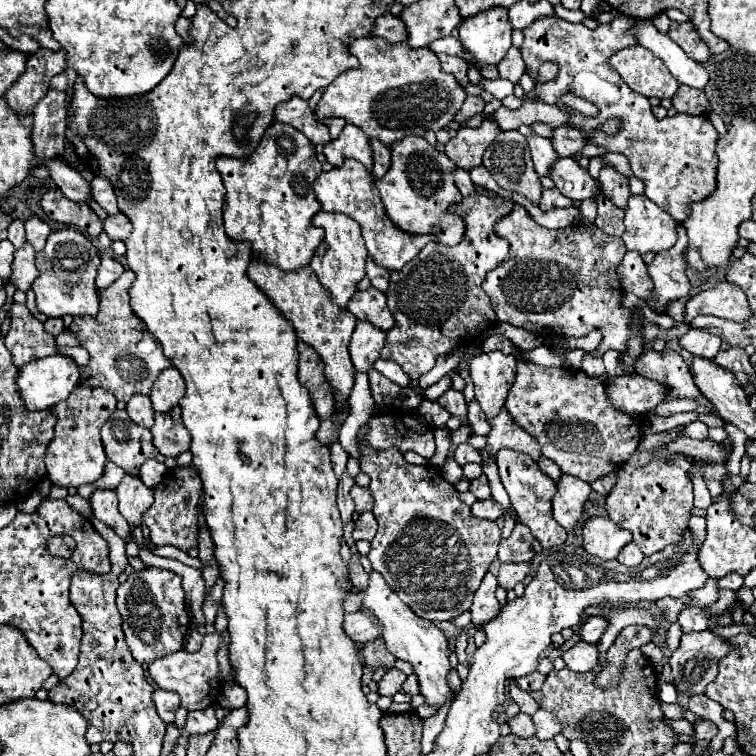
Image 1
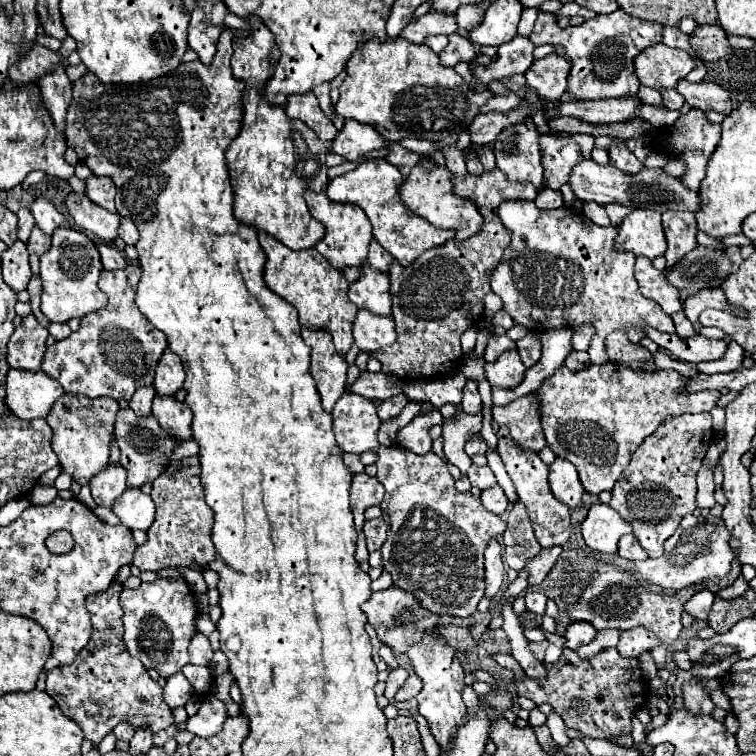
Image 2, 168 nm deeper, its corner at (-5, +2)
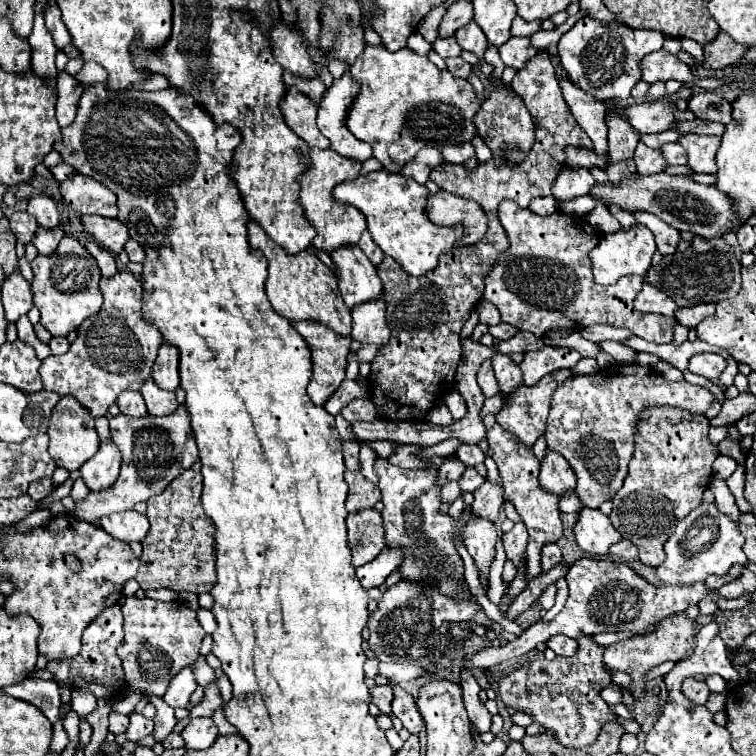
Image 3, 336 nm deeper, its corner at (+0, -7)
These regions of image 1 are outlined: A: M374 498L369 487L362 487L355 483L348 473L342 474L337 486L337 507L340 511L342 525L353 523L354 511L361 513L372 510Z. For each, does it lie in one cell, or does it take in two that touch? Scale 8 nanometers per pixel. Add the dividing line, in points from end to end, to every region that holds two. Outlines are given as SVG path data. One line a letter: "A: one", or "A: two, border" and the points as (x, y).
A: two, border (354, 482), (349, 489), (349, 495), (352, 498), (355, 510)

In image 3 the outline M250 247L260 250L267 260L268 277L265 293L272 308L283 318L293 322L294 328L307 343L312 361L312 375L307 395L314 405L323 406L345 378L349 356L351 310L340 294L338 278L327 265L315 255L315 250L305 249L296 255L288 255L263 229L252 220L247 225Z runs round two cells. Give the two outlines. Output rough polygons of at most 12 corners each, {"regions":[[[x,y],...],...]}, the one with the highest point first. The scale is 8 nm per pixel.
{"regions":[[[252,220],[265,293],[291,322],[350,335],[338,278],[305,249],[288,255]],[[293,322],[307,343],[307,395],[323,406],[345,378],[350,336]]]}

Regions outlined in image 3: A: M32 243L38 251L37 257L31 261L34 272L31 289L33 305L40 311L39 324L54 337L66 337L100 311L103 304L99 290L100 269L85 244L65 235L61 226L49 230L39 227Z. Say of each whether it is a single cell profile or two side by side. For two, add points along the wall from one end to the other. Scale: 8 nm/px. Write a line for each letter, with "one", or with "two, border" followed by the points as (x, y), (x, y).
A: two, border (64, 233), (50, 254), (38, 255)

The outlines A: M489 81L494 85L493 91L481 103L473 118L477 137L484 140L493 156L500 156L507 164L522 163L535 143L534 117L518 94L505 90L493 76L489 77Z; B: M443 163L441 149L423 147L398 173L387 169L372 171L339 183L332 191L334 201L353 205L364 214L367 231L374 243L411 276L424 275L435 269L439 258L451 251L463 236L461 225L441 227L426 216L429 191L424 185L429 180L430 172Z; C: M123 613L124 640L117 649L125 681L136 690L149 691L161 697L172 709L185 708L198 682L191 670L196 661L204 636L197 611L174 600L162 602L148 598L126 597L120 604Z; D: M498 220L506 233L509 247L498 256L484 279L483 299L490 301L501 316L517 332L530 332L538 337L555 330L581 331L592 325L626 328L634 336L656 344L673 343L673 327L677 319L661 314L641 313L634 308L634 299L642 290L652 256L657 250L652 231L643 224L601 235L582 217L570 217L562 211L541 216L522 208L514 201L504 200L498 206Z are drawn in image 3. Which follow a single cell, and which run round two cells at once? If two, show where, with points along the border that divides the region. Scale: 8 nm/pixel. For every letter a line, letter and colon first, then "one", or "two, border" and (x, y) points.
A: one
B: two, border (399, 171), (401, 174), (409, 176), (423, 185)
C: two, border (190, 667), (185, 666), (169, 682), (162, 695), (163, 697)
D: two, border (601, 235), (588, 254), (593, 279), (600, 284), (612, 284), (626, 274), (643, 278)

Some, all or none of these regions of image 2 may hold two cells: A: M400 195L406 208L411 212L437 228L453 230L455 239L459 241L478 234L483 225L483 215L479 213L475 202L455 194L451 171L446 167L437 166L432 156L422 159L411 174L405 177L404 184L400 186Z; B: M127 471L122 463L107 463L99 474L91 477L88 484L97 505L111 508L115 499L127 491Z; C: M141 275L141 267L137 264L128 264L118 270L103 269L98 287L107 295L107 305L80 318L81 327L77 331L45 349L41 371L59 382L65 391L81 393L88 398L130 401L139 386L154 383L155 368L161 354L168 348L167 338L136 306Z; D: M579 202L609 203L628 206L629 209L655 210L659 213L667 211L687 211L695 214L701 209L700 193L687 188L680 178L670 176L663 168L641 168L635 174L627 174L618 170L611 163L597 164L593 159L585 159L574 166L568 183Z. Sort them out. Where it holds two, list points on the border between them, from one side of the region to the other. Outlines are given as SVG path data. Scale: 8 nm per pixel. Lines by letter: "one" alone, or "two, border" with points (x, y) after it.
A: one
B: one
C: one
D: one

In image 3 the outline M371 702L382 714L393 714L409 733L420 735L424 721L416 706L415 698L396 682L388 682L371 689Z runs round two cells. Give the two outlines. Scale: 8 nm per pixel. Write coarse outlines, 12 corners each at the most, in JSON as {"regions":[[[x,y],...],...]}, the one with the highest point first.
{"regions":[[[396,682],[392,714],[409,733],[419,736],[425,723],[415,698]],[[388,684],[371,689],[371,702],[392,714],[394,691]]]}

